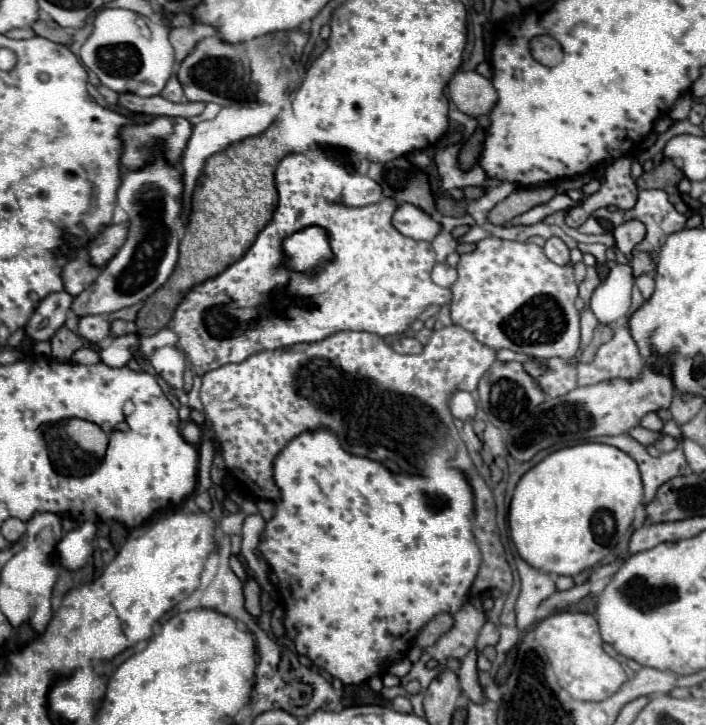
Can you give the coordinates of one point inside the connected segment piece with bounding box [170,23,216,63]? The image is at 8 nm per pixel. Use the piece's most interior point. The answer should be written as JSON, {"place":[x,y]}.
{"place":[183,39]}

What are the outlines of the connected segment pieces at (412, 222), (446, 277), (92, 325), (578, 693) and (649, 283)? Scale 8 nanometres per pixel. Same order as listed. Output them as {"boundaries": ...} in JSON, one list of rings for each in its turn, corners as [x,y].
{"boundaries":[[[[402,203],[394,211],[392,225],[406,237],[416,241],[432,241],[440,233],[440,223],[434,221],[430,215],[426,215],[422,209]]],[[[436,263],[432,269],[432,281],[440,287],[450,287],[458,279],[458,273],[448,263]]],[[[86,315],[78,321],[78,335],[90,343],[102,343],[110,337],[110,323],[104,315]]],[[[554,613],[536,625],[534,637],[546,653],[546,679],[560,683],[574,699],[602,701],[628,679],[622,665],[604,651],[598,621],[590,613]]],[[[640,275],[640,277],[636,277],[636,287],[640,289],[642,297],[648,301],[654,293],[654,279],[650,275]]]]}

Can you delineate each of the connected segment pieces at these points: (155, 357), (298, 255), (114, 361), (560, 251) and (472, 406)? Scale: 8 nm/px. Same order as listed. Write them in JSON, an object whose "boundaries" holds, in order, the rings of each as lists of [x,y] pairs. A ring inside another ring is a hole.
{"boundaries":[[[[176,347],[156,349],[150,357],[150,363],[168,385],[172,385],[174,389],[182,389],[184,385],[182,375],[184,375],[186,365],[184,365],[184,353],[180,349]]],[[[310,225],[288,235],[282,241],[282,255],[286,269],[304,275],[314,275],[320,267],[334,261],[328,231],[320,225]]],[[[136,333],[114,337],[112,343],[100,351],[100,359],[108,367],[126,367],[128,361],[138,351],[138,347],[140,347],[140,335]]],[[[552,237],[546,241],[544,245],[544,253],[550,261],[554,261],[556,265],[566,265],[568,263],[568,255],[570,255],[570,249],[562,243],[562,239],[558,237]]],[[[468,391],[452,393],[452,397],[448,401],[448,407],[452,411],[452,417],[456,417],[460,421],[474,419],[474,415],[476,415],[476,403],[474,403],[474,399]]]]}

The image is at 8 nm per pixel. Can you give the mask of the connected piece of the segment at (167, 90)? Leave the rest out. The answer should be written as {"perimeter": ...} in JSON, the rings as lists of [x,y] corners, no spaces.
{"perimeter":[[[172,75],[172,77],[170,77],[170,81],[166,83],[166,87],[162,89],[160,95],[162,95],[164,99],[172,101],[172,103],[180,103],[180,101],[184,99],[184,91],[182,91],[182,85],[180,85],[180,81],[178,81],[178,75]]]}

